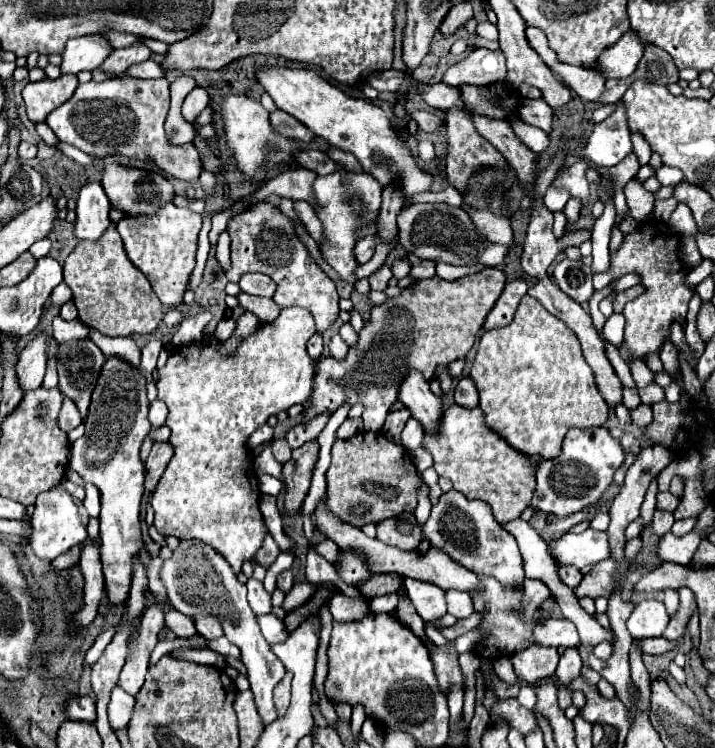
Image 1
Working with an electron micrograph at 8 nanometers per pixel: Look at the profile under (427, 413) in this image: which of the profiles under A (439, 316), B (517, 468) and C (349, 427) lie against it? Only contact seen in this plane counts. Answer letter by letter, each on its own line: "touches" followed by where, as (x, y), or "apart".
A: touches (406, 377)
B: touches (439, 426)
C: apart

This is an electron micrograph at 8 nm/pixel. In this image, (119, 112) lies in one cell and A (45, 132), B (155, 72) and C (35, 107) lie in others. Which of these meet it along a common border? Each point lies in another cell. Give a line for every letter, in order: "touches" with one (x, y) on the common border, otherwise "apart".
A: touches (52, 131)
B: touches (143, 78)
C: touches (62, 103)

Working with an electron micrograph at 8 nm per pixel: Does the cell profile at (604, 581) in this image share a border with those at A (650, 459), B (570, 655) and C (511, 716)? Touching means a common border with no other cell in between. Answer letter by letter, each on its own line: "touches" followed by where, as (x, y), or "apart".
A: touches (615, 560)
B: apart
C: apart

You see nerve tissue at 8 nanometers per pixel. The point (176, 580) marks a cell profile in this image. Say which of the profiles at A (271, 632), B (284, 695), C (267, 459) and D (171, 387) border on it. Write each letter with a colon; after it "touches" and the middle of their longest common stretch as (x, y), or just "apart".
A: touches (261, 632)
B: touches (272, 695)
C: apart
D: touches (216, 552)

